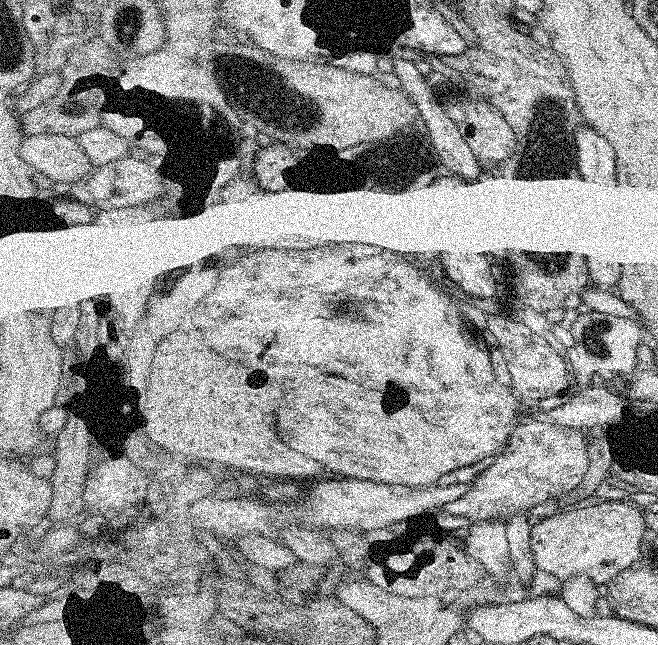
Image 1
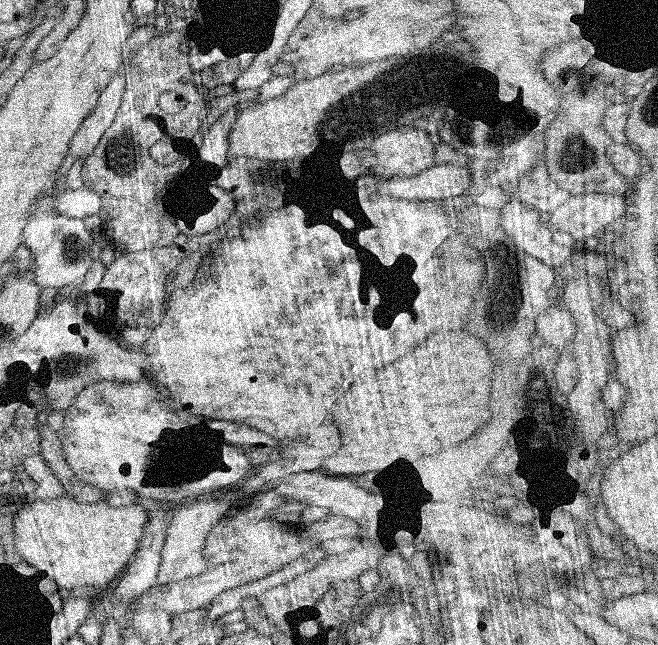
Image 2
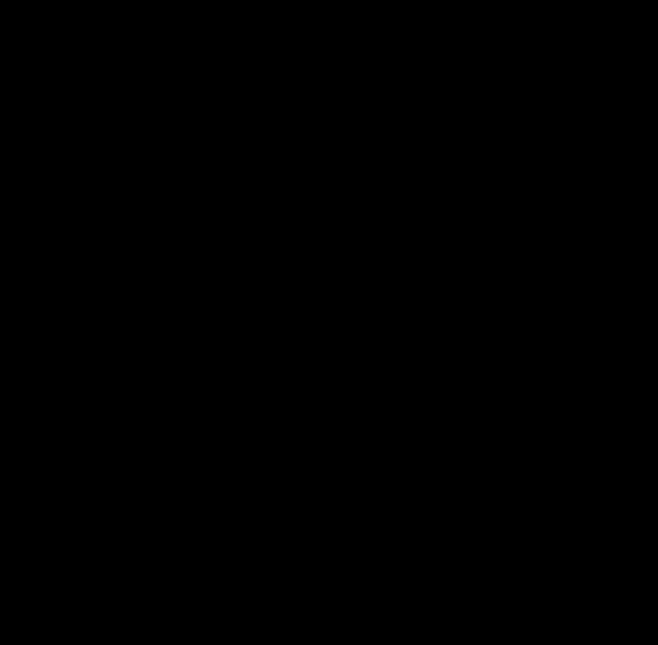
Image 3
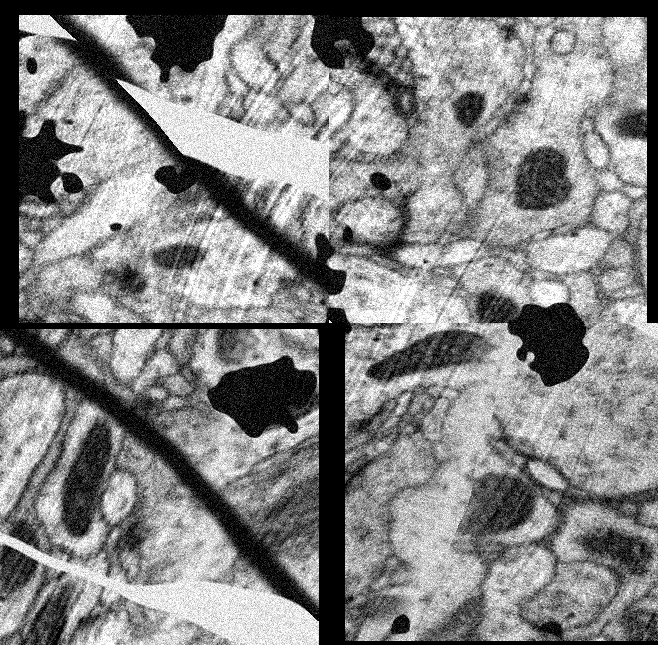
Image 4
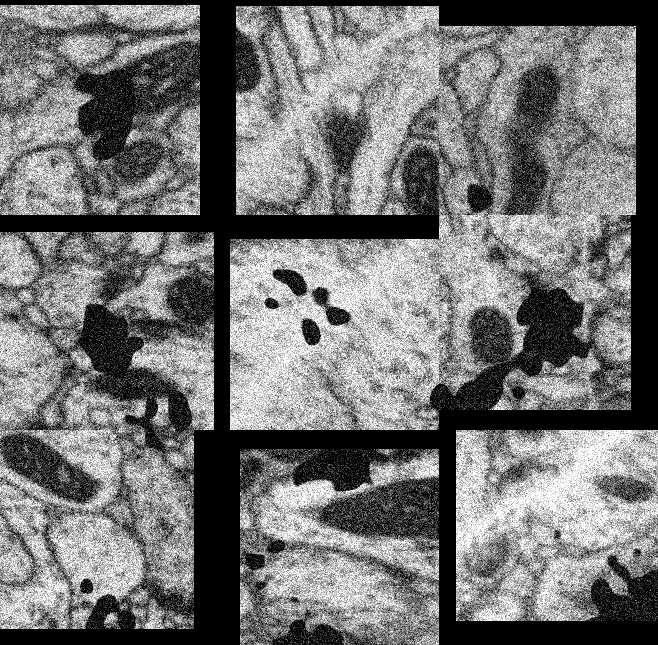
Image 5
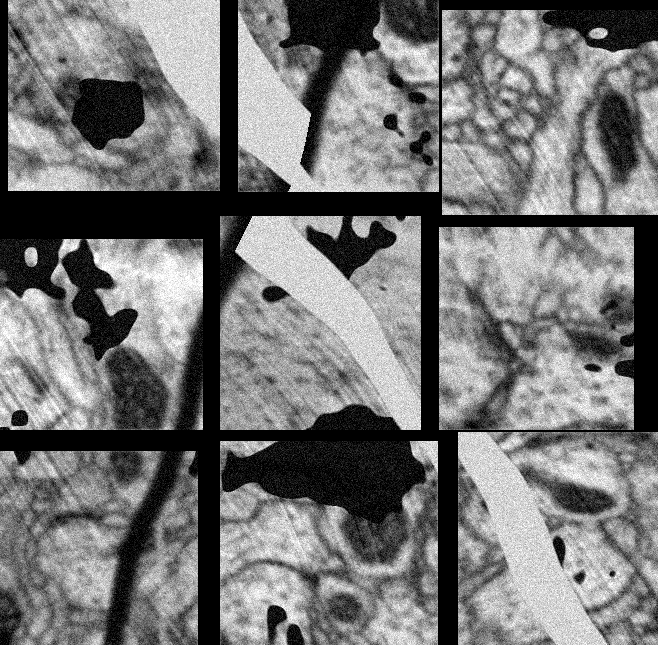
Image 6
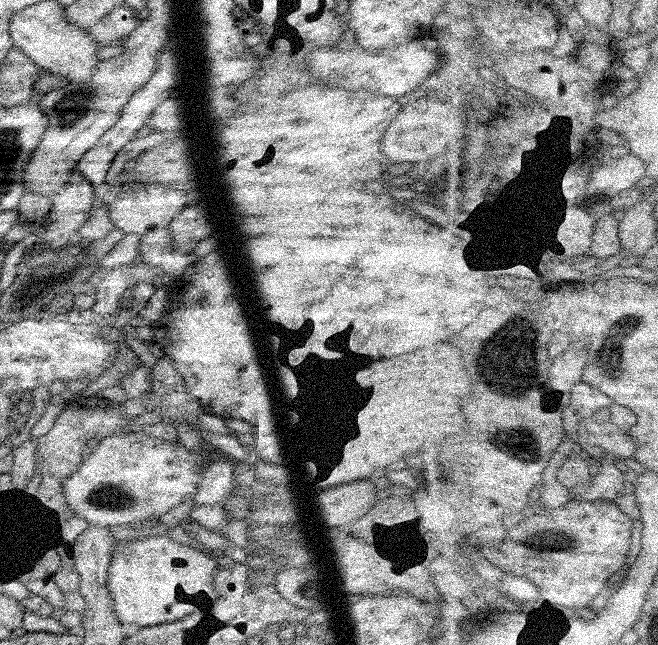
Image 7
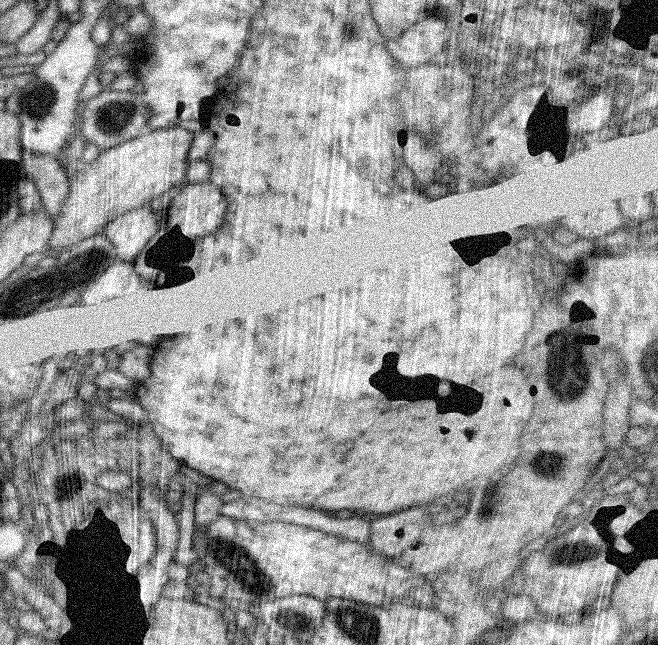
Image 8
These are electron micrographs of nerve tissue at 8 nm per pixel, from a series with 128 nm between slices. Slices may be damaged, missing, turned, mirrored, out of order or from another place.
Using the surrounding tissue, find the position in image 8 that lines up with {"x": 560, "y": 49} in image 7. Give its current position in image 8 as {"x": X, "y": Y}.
{"x": 562, "y": 0}

